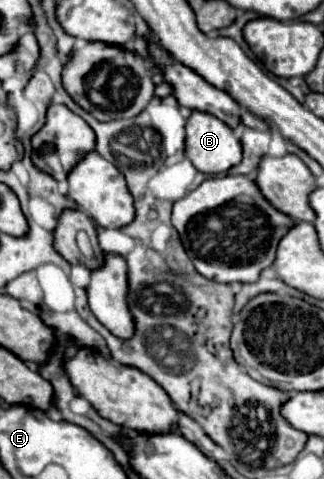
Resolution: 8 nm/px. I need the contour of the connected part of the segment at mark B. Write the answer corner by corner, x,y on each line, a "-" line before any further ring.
193,111
187,125
185,125
185,131
187,131
185,157
195,165
197,171
217,175
217,173
225,173
229,167
241,163
241,143
239,143
239,139
217,117
209,115
209,113

